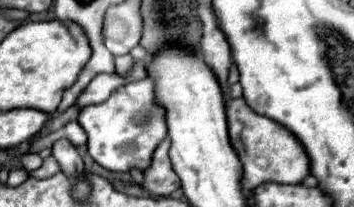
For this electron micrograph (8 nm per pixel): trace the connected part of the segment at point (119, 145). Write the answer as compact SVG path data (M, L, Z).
M148 77L118 87L118 91L114 91L104 103L84 107L78 115L78 123L88 133L88 151L92 159L104 169L118 173L132 167L144 171L150 165L154 149L168 131L164 111L154 105L154 83Z

